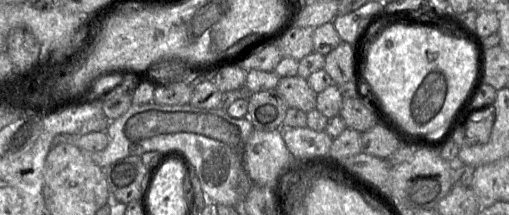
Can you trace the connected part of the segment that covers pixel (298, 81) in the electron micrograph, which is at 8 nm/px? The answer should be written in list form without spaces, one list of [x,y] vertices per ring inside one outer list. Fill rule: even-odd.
[[[298,75],[282,77],[276,89],[290,108],[297,108],[305,113],[316,108],[317,93],[305,78]]]

